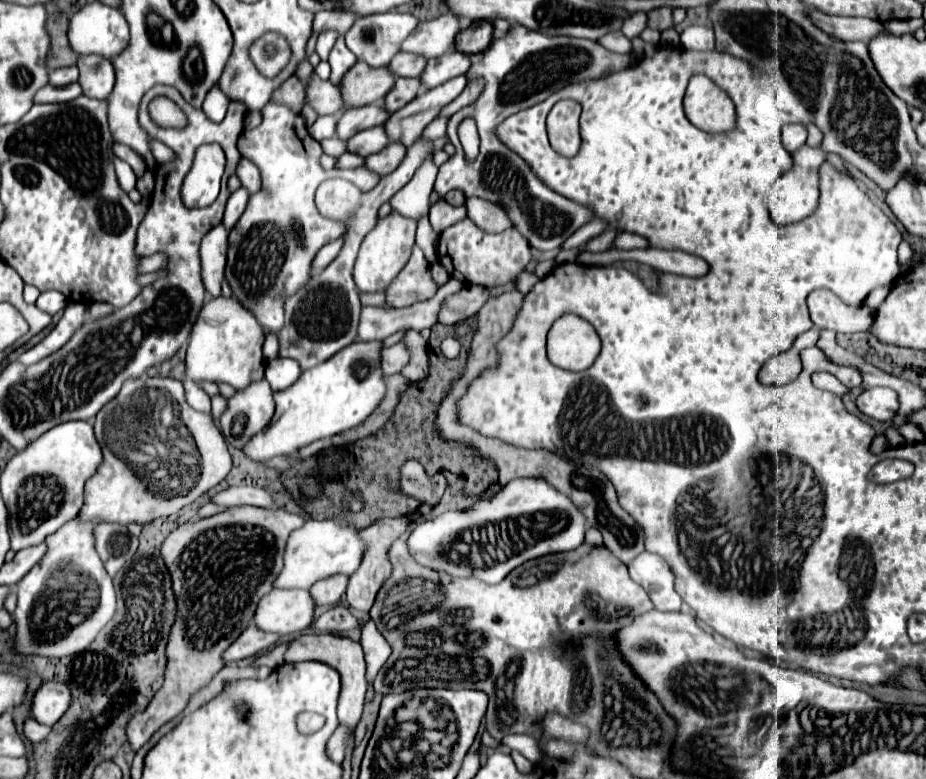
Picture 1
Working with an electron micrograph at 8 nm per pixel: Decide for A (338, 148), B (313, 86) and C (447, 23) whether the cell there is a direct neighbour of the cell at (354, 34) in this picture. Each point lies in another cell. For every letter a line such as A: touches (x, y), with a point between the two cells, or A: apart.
A: apart
B: apart
C: touches (408, 36)

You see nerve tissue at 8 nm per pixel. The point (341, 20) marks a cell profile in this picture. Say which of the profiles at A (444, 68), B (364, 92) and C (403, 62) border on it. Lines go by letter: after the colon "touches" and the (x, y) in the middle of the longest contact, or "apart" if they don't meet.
A: apart
B: apart
C: apart

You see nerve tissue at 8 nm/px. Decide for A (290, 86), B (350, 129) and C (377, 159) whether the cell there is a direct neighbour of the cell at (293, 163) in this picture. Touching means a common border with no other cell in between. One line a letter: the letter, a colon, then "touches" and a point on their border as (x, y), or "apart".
A: touches (285, 106)
B: apart
C: touches (371, 171)

